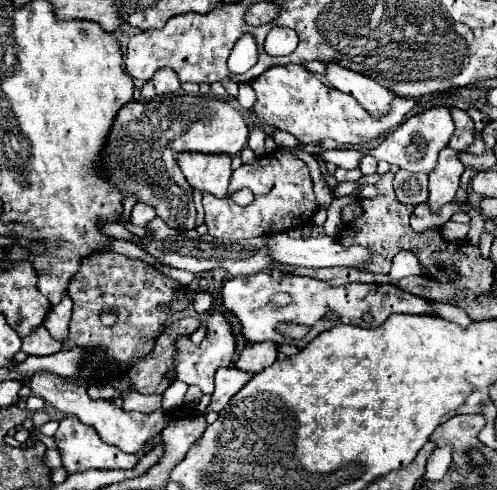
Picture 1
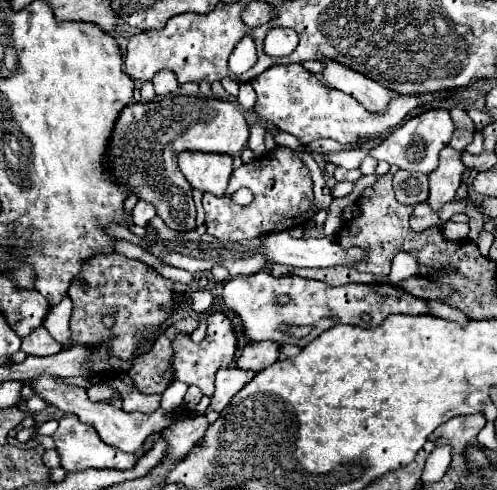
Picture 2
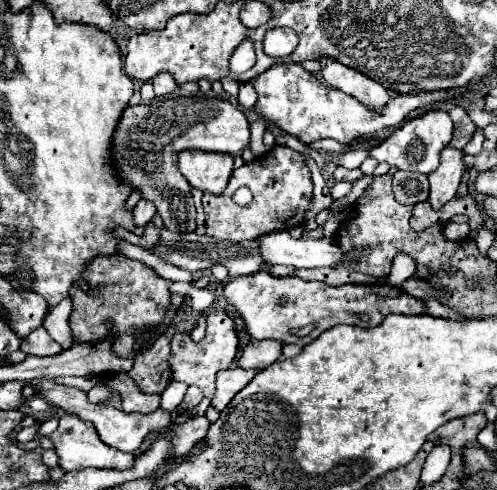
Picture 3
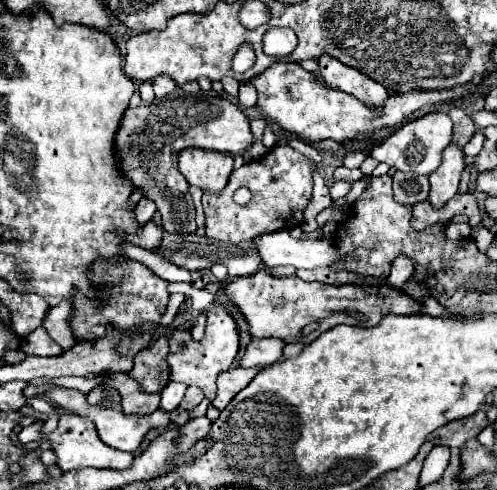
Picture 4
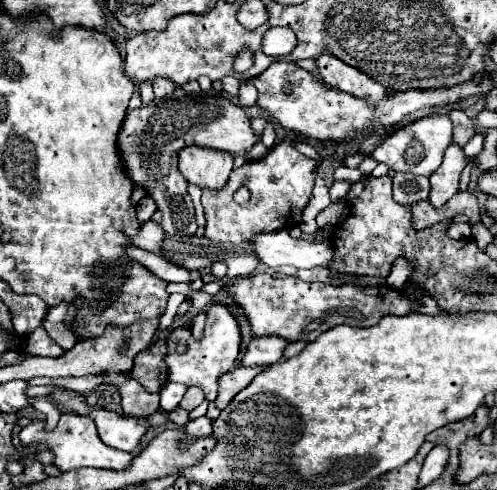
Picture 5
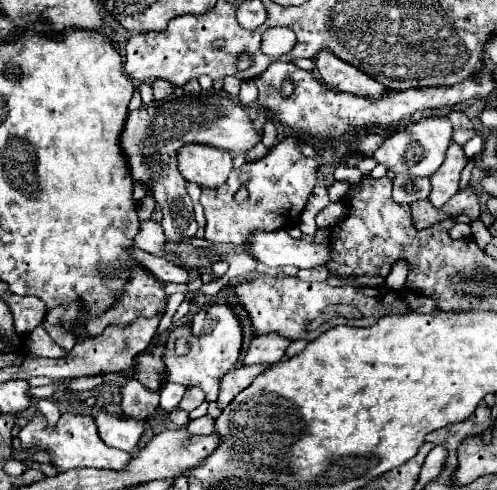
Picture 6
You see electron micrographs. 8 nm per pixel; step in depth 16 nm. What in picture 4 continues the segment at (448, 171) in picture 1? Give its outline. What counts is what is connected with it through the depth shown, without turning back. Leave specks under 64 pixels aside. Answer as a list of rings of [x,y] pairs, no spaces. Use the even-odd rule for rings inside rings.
[[[448,146],[442,152],[442,164],[438,166],[436,172],[430,174],[430,196],[428,202],[432,208],[442,208],[450,198],[456,196],[458,184],[462,170],[466,168],[464,164],[464,152],[456,146]]]

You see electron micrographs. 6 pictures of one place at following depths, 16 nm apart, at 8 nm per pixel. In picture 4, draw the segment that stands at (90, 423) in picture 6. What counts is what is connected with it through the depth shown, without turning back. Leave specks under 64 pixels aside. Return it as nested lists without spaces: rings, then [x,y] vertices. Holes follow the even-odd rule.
[[[62,414],[60,416],[60,422],[58,422],[58,428],[50,434],[42,434],[40,432],[42,428],[42,422],[36,420],[32,426],[28,428],[22,428],[18,432],[18,440],[22,444],[26,442],[38,442],[42,438],[48,438],[52,442],[52,450],[56,452],[58,456],[58,466],[68,472],[68,470],[80,470],[80,468],[114,468],[114,470],[126,470],[132,466],[134,462],[134,454],[128,454],[128,452],[120,452],[120,450],[114,450],[112,446],[106,446],[100,438],[98,438],[98,432],[94,430],[94,424],[88,422],[88,420],[80,420],[80,416],[76,414]]]

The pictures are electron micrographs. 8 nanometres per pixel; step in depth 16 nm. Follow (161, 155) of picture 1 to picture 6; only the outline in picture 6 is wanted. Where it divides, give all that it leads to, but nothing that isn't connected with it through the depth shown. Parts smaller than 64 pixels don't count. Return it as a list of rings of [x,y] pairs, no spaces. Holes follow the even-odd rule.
[[[210,94],[198,98],[180,98],[180,100],[156,100],[150,106],[130,110],[120,134],[120,148],[134,182],[146,186],[160,206],[164,218],[164,234],[172,240],[190,238],[196,234],[194,206],[186,192],[186,180],[178,172],[176,154],[182,146],[202,144],[212,148],[222,148],[232,154],[244,154],[262,136],[254,130],[246,110],[240,104],[234,104],[228,96]]]

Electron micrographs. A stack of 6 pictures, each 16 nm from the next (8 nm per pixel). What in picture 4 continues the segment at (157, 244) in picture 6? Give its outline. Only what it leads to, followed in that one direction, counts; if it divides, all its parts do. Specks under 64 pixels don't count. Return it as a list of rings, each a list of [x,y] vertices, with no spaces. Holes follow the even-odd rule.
[[[146,224],[142,226],[142,232],[140,234],[126,234],[124,230],[118,230],[118,234],[122,238],[126,238],[128,242],[140,246],[140,248],[146,248],[146,250],[154,250],[154,246],[160,242],[160,228],[154,226],[154,224]]]

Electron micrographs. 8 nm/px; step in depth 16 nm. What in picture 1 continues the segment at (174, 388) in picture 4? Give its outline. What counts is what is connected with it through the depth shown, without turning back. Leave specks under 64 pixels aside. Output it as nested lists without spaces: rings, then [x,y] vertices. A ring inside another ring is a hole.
[[[180,380],[172,382],[170,388],[168,388],[168,390],[164,392],[164,396],[162,396],[162,408],[164,408],[166,412],[172,412],[172,410],[180,408],[182,402],[184,402],[186,390],[188,390],[188,384],[186,384],[186,382],[180,382]]]

